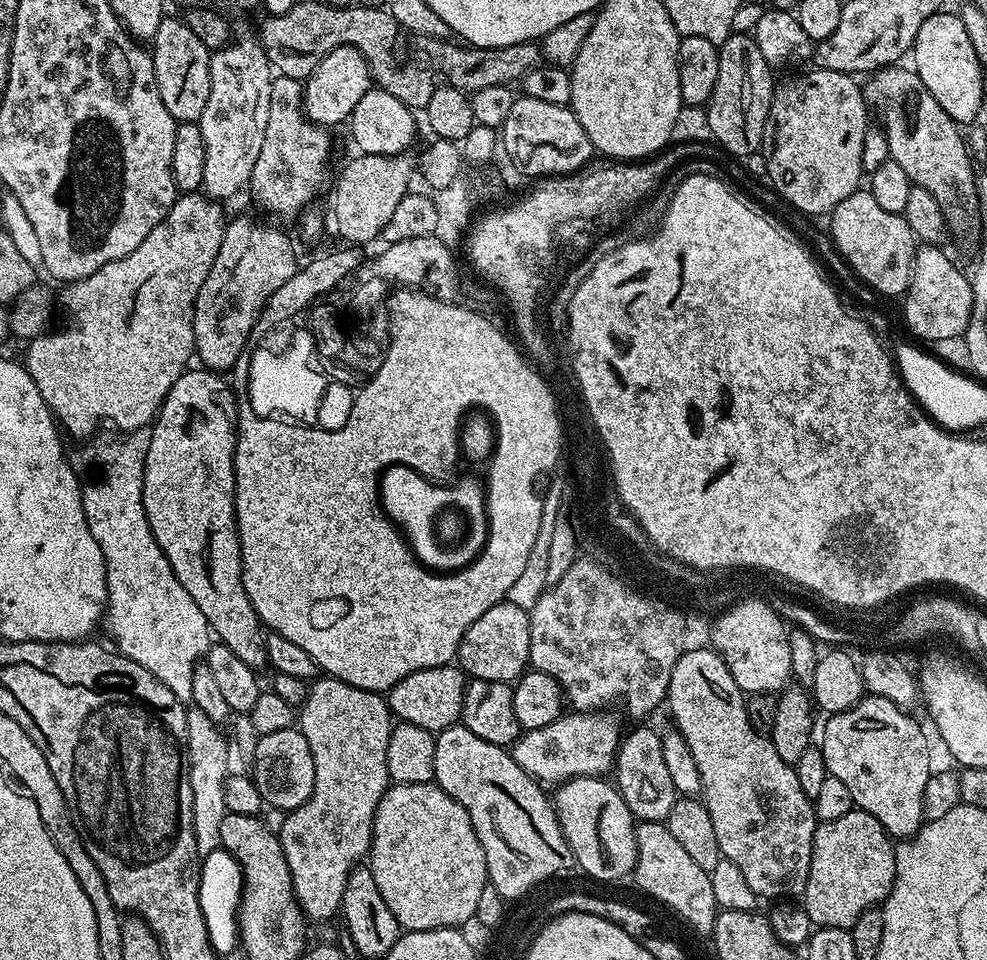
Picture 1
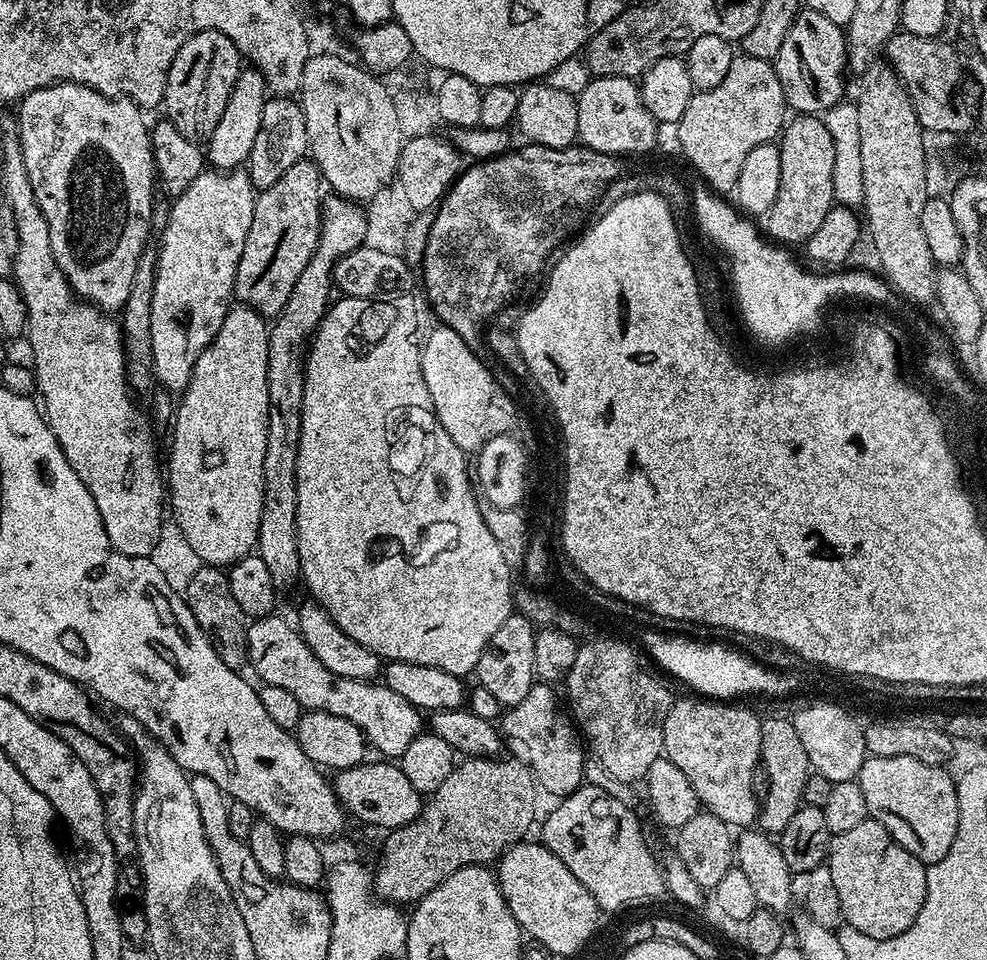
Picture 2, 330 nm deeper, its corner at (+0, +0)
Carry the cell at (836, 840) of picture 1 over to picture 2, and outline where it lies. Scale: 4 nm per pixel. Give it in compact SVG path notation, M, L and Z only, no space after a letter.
M874 819L858 822L842 834L833 836L828 844L827 866L830 875L834 877L834 887L838 890L838 902L842 902L842 920L845 925L849 924L856 932L869 936L872 942L889 940L902 930L909 928L918 918L922 910L922 902L926 898L926 874L927 867L910 850L898 846L894 838L886 831L879 822Z

